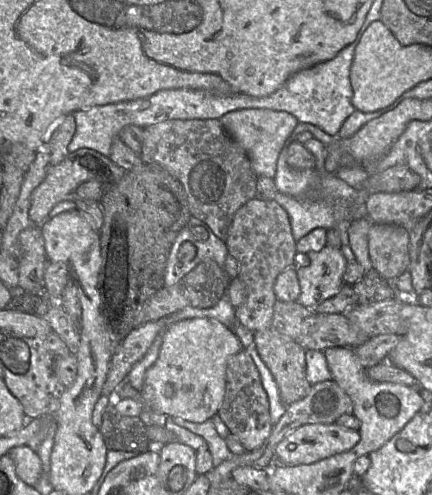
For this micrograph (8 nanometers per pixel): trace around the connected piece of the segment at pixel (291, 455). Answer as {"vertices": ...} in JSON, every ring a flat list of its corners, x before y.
{"vertices":[[305,424,278,443,275,457,283,465,312,464,345,452,360,440,358,430,332,424]]}

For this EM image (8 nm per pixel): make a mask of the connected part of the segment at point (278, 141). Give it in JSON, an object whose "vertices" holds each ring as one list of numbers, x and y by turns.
{"vertices":[[241,109,219,118,225,131,246,151,252,169,259,176,274,178,279,153,299,123,290,113,268,109]]}

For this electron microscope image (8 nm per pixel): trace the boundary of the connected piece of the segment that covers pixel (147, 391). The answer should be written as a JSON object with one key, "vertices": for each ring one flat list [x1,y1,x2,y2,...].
{"vertices":[[210,317,180,320,163,329,163,341,155,363,146,371,144,384,139,391,143,404,131,398,114,398,116,410,125,416,138,416,147,407,168,417,177,416,186,421,202,423,218,413,224,398,227,361,244,347,237,335,220,321]]}

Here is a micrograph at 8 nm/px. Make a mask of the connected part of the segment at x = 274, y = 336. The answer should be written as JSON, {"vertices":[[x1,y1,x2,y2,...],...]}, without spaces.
{"vertices":[[269,327,254,332,254,346,272,373,279,388,280,398,286,406,307,396,312,385,306,378,306,350,299,343]]}

